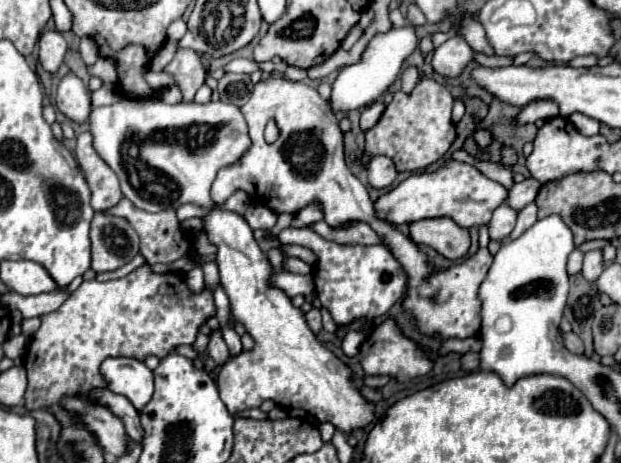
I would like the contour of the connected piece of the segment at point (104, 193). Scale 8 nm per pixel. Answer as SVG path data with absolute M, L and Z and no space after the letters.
M82 132L76 138L76 160L80 164L80 170L84 172L84 178L92 192L92 208L96 212L102 212L106 208L112 208L120 202L122 192L116 174L110 170L110 166L96 154L92 146L92 134Z

